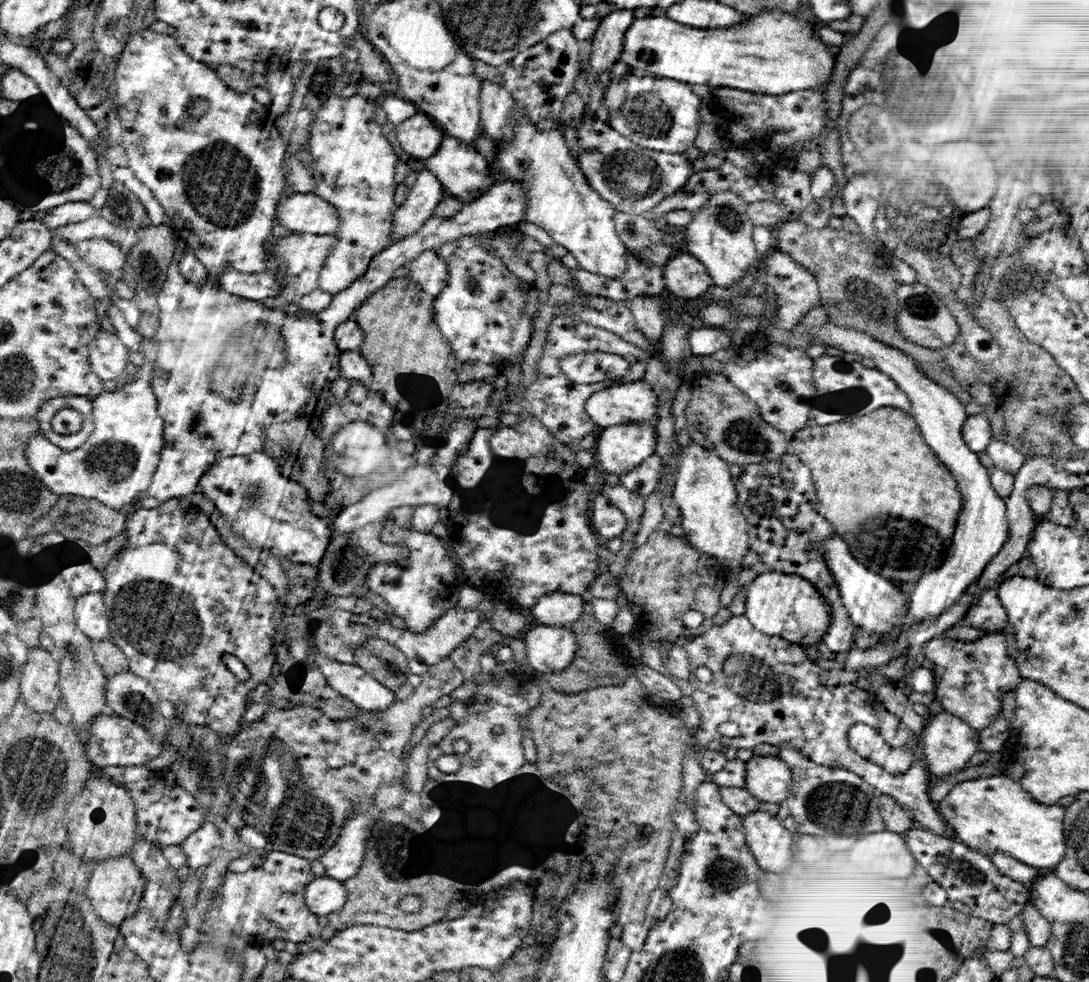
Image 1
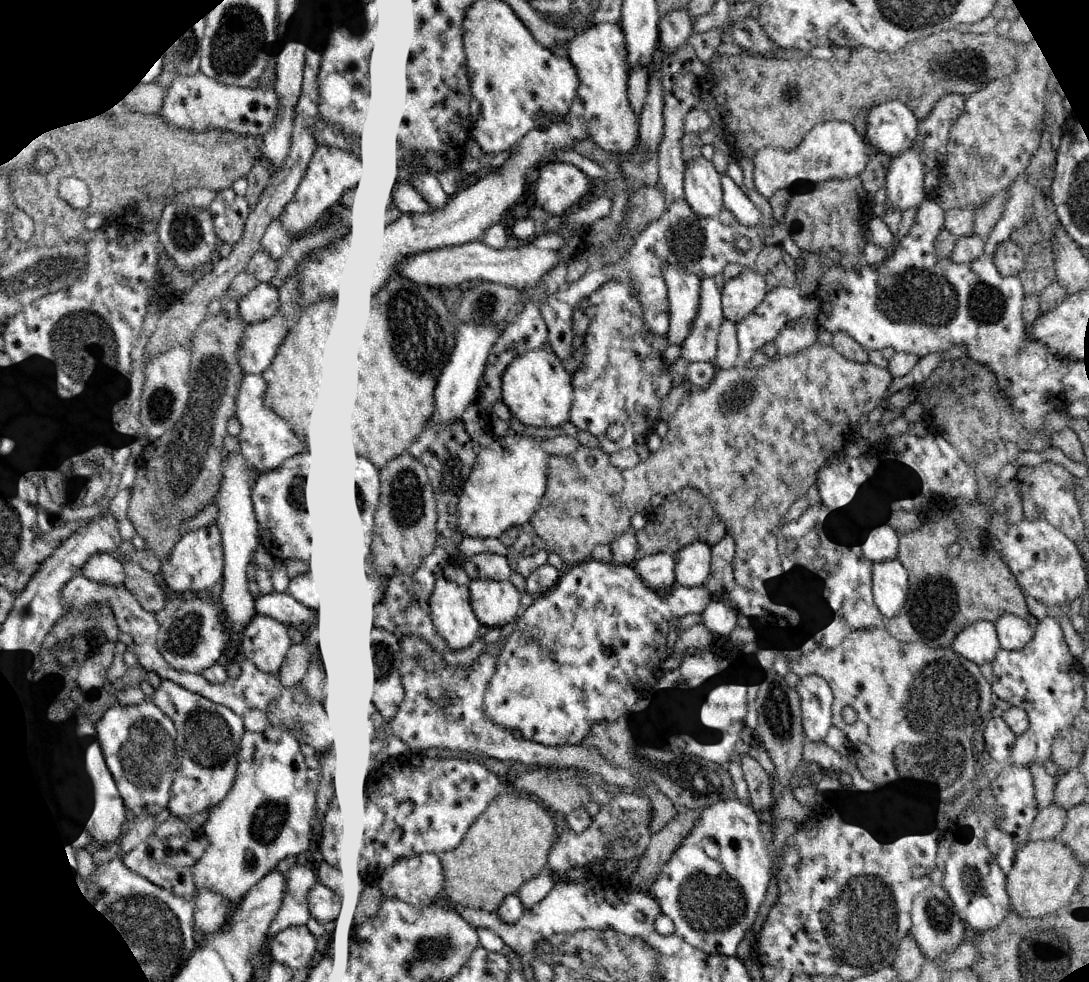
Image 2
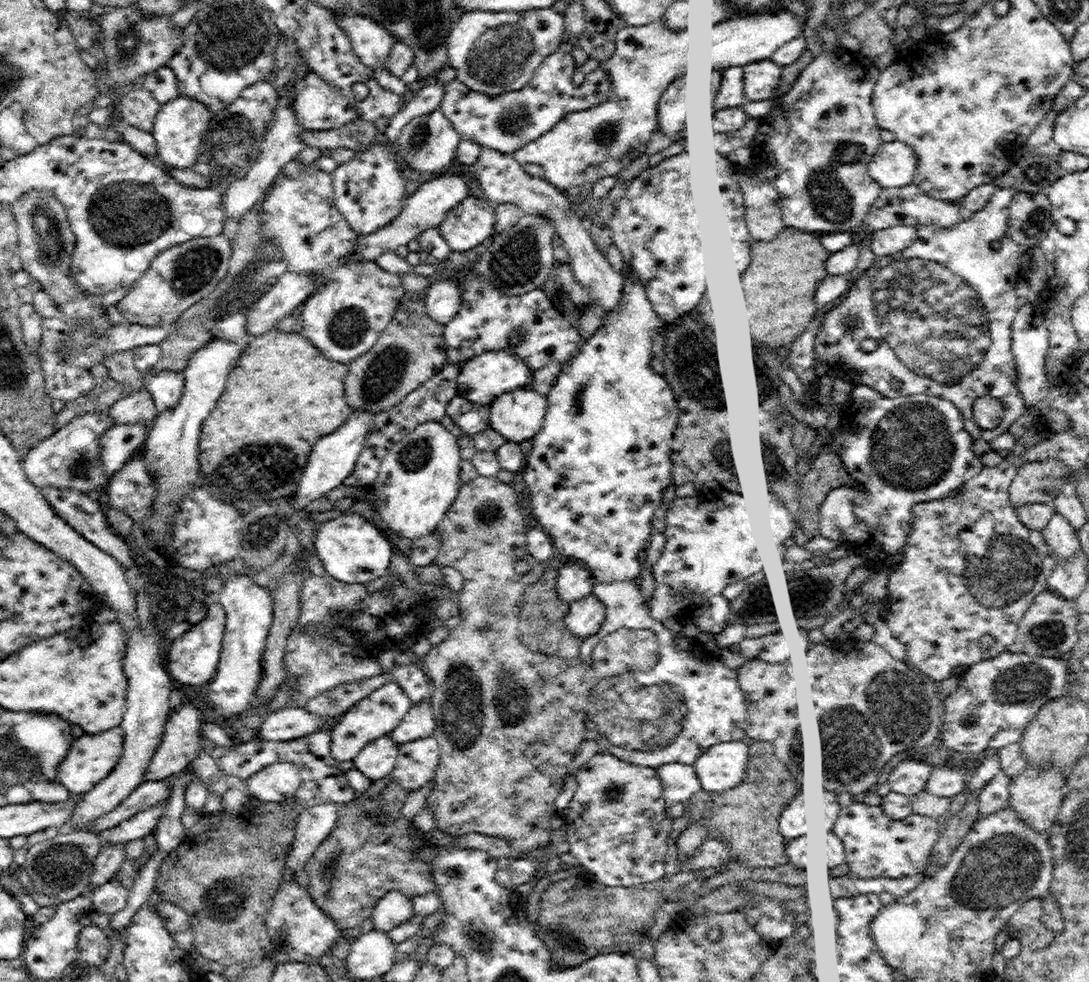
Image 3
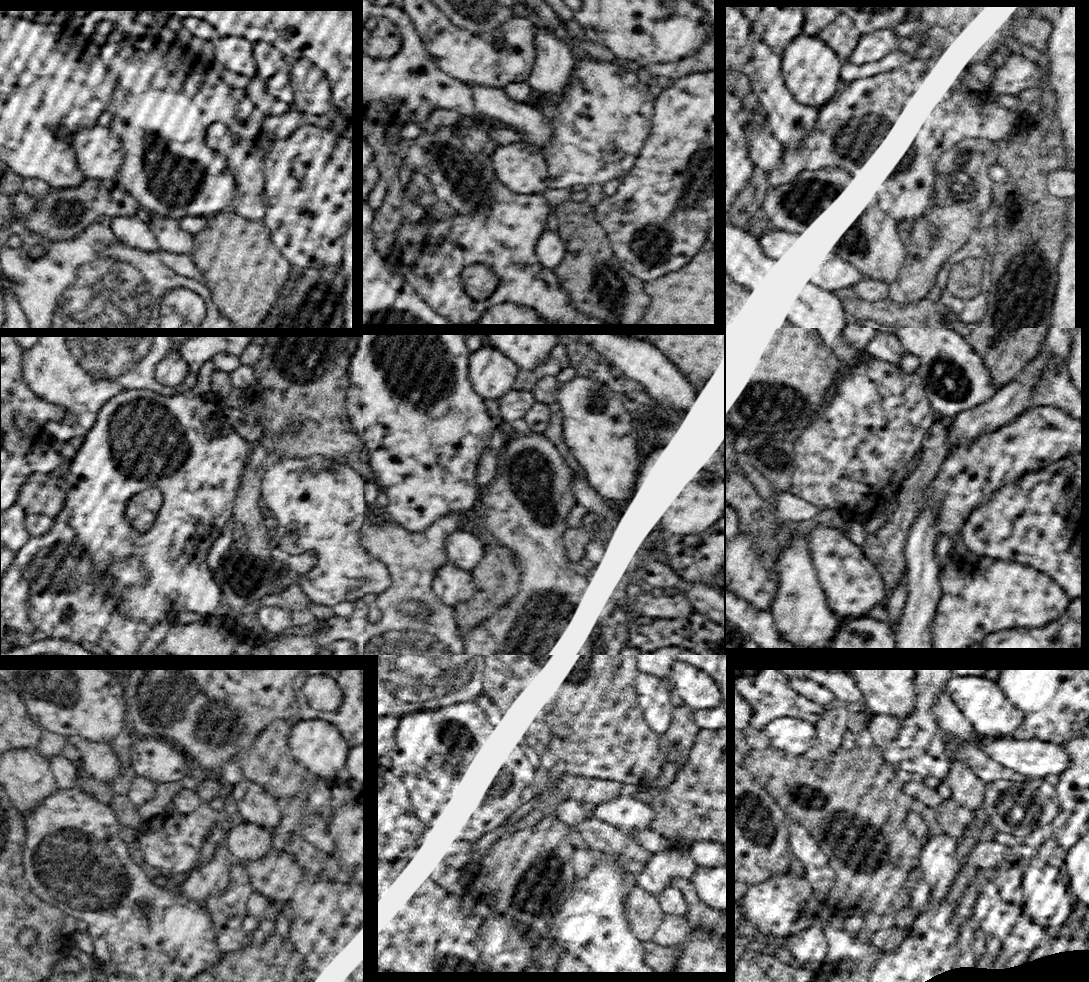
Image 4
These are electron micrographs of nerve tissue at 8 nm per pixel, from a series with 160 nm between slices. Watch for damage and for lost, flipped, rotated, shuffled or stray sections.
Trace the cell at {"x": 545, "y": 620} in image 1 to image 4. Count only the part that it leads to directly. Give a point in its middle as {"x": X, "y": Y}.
{"x": 464, "y": 550}

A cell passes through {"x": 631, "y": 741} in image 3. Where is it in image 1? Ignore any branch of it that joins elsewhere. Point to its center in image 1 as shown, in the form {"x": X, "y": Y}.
{"x": 496, "y": 752}

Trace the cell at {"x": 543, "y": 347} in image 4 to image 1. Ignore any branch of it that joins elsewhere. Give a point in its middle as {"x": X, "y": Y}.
{"x": 635, "y": 402}

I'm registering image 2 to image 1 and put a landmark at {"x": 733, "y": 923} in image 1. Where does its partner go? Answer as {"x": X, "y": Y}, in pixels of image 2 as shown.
{"x": 834, "y": 272}

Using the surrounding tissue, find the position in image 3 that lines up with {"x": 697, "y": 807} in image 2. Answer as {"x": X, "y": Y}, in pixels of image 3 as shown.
{"x": 826, "y": 479}

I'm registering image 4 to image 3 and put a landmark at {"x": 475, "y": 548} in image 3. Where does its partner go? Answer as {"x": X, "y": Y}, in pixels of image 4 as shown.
{"x": 545, "y": 496}

